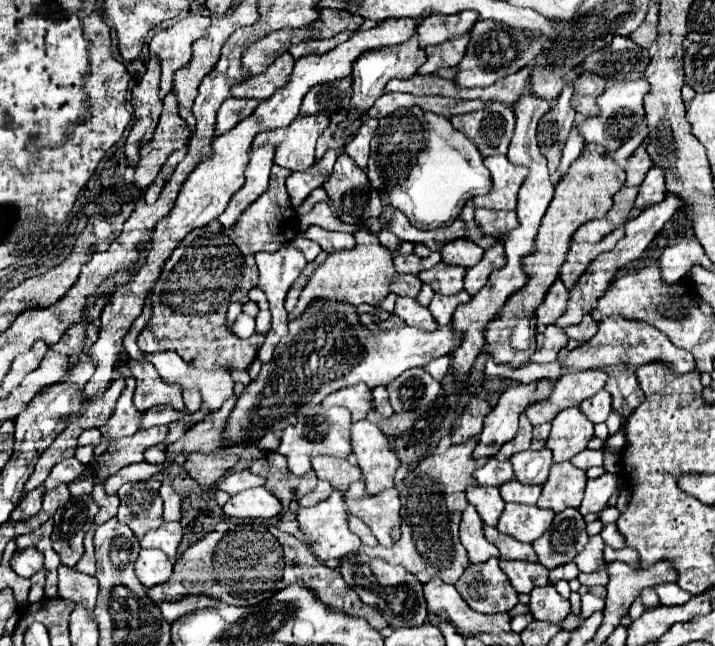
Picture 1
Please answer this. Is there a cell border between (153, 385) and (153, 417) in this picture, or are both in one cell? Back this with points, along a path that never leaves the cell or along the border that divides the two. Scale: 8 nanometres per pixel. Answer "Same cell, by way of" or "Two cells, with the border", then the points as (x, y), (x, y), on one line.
Two cells, with the border (145, 411), (151, 410), (154, 406), (170, 405), (178, 415)

